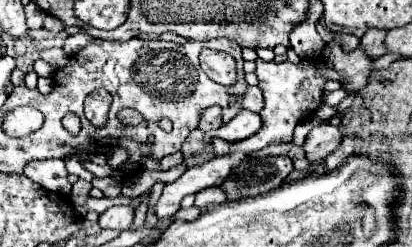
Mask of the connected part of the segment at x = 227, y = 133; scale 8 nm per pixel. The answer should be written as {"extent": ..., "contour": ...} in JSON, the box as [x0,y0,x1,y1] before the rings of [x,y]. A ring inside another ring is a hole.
{"extent":[204,109,262,143],"contour":[[[242,109],[242,113],[238,113],[230,123],[222,125],[220,129],[205,132],[204,140],[206,143],[210,143],[209,140],[213,137],[220,137],[220,139],[224,139],[228,143],[244,141],[244,139],[252,137],[254,133],[258,133],[260,125],[262,125],[260,115]]]}

